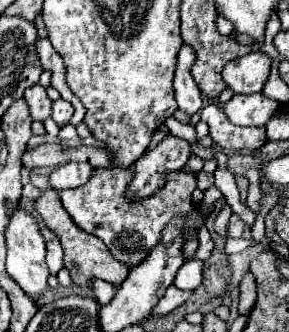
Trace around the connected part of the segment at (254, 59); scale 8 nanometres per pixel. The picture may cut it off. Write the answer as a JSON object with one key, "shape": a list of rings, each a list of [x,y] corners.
{"shape":[[[256,50],[242,58],[230,60],[224,66],[222,76],[234,94],[262,92],[268,76],[270,76],[270,64],[272,64],[270,56]]]}

